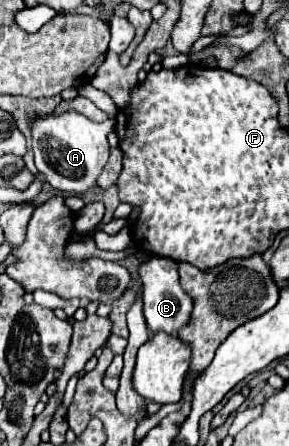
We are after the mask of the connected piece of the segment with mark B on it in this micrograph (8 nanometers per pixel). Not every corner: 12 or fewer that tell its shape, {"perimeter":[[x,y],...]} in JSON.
{"perimeter":[[178,263],[140,265],[144,317],[152,331],[176,333],[190,319]]}

